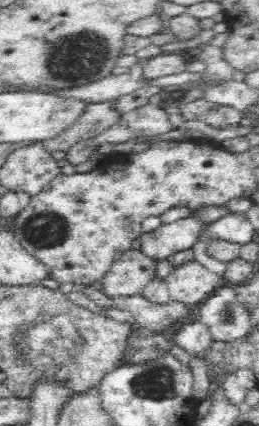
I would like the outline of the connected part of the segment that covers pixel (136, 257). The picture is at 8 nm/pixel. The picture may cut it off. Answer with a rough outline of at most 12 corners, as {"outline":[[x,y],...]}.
{"outline":[[120,254],[101,279],[105,296],[142,294],[157,260]]}

